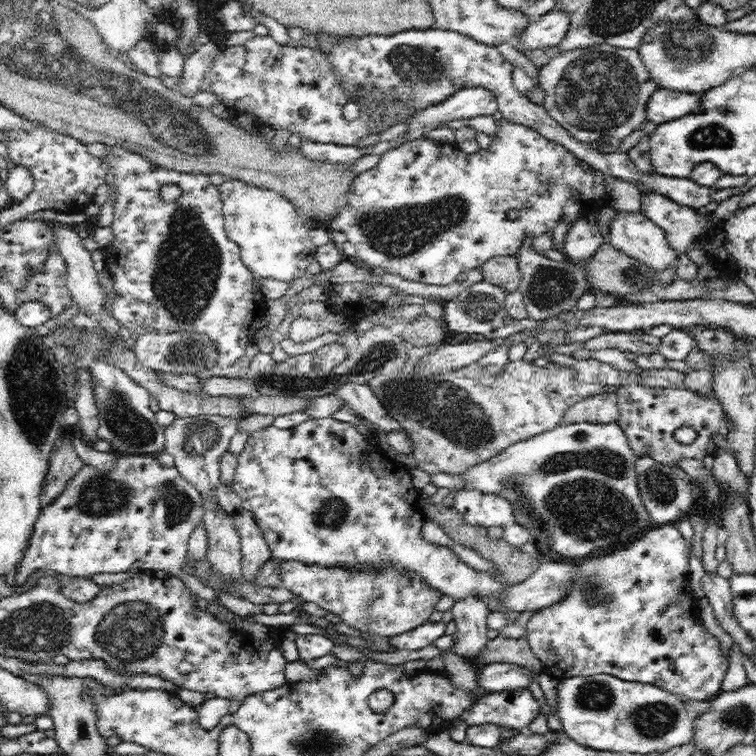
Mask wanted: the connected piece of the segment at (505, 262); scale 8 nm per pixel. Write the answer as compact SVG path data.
M494 256L486 261L482 270L486 282L503 288L507 293L518 290L522 284L523 273L515 256Z

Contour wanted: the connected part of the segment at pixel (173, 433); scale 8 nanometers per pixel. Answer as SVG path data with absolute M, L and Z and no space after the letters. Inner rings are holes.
M192 415L187 417L175 417L165 426L165 449L174 457L175 468L201 494L215 494L215 488L219 483L220 456L228 450L230 439L239 429L239 417L234 415Z

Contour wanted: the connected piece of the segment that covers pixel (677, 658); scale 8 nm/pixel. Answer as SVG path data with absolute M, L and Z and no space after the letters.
M662 524L658 528L647 530L638 538L628 544L624 548L617 548L609 553L591 555L590 557L582 558L577 562L572 562L573 571L569 578L569 583L565 591L559 596L556 602L544 606L532 612L530 620L527 622L526 637L532 645L532 650L544 663L544 670L547 674L552 675L558 681L566 680L566 678L574 678L576 676L594 676L594 675L614 675L622 680L640 681L646 684L655 684L656 686L668 689L680 695L686 702L704 702L713 701L716 696L719 696L722 691L724 678L730 670L730 657L724 654L722 645L714 634L710 634L703 623L700 621L702 610L700 610L700 598L696 598L692 594L690 587L690 556L692 556L693 546L684 538L683 534L678 531L678 528L673 524Z

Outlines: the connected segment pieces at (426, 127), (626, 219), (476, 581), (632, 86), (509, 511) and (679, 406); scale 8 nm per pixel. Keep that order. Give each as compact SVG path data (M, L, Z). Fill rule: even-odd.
M486 87L460 90L444 104L424 110L416 121L410 123L412 138L424 138L426 132L437 128L441 122L493 115L498 110L496 102L496 91Z
M616 209L608 226L608 240L610 240L612 246L634 257L640 257L640 260L646 261L649 266L653 266L658 272L666 269L669 265L677 266L676 251L670 246L666 231L652 217L648 216L646 211Z
M331 416L311 417L293 428L270 425L252 432L237 456L238 467L232 476L231 488L240 498L241 511L248 512L254 519L260 535L272 549L273 558L346 567L373 567L376 561L392 559L398 567L414 569L444 594L454 595L459 600L470 591L480 591L483 598L496 596L501 591L502 583L470 568L456 551L424 542L421 529L426 516L421 501L422 490L414 485L411 470L380 444L362 435L356 425Z
M597 45L566 55L555 54L550 64L539 69L539 86L544 90L542 106L550 119L556 120L579 141L590 143L596 150L607 153L618 149L626 136L646 122L645 104L655 91L636 50L616 49L607 45Z
M461 489L452 490L452 498L454 498L453 509L465 518L467 524L484 527L489 531L490 528L496 527L501 527L504 530L509 525L517 523L516 512L512 502L502 496L486 494L480 490Z
M642 384L622 386L617 390L618 423L626 435L629 449L637 456L650 446L649 455L657 462L672 468L681 468L686 460L703 461L710 454L710 444L716 438L728 441L730 432L736 428L734 419L724 407L724 401L714 391L702 393L684 387L656 390ZM682 425L692 427L697 432L696 440L688 445L673 438L674 430Z

